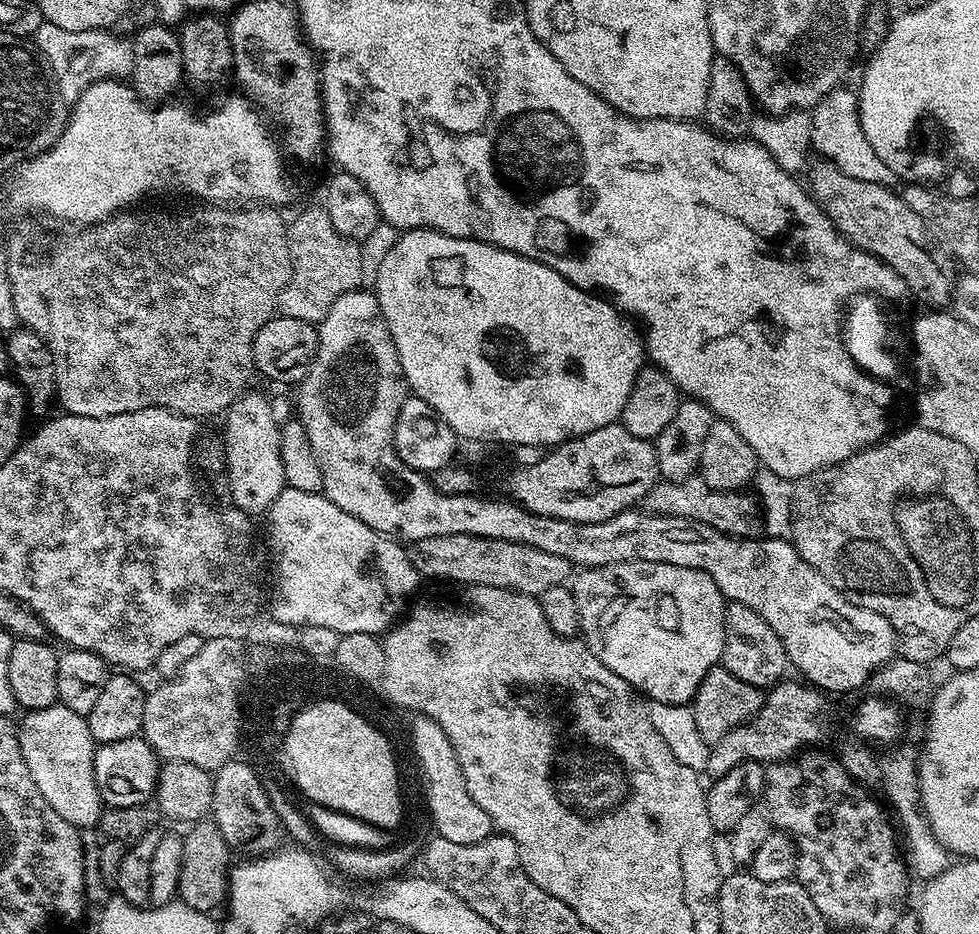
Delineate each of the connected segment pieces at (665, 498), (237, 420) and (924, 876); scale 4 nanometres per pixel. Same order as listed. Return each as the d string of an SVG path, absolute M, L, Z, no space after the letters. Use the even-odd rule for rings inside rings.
M700 475L688 476L685 480L664 480L657 482L648 495L644 497L642 504L647 511L659 516L681 516L687 520L693 520L706 526L714 526L727 536L741 538L756 538L762 532L761 506L753 497L744 496L743 491L723 492L706 486L706 482Z
M253 390L245 391L228 407L222 439L226 446L226 462L230 474L232 504L241 512L256 518L267 513L285 488L280 453L280 425L272 404Z
M897 743L891 749L888 757L883 757L880 766L880 783L882 785L883 799L887 807L894 813L895 819L900 819L899 827L902 829L902 846L906 851L906 863L909 873L914 874L920 882L934 879L936 875L942 874L950 865L950 853L938 838L934 838L934 832L930 830L924 810L920 807L920 783L918 782L918 759L917 745ZM888 799L888 800L887 800ZM892 808L893 809L892 809ZM904 827L904 832L903 828Z

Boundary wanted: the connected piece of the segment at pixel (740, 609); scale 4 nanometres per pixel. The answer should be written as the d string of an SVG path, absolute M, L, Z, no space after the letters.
M729 603L724 609L724 654L722 666L734 674L734 678L742 678L742 682L750 682L750 686L767 690L785 679L789 671L790 661L786 654L786 646L782 646L782 638L774 634L770 622L762 618L750 606Z

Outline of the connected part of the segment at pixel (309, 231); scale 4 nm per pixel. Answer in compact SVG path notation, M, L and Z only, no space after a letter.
M322 206L304 208L293 220L287 221L288 249L292 263L292 276L282 295L276 300L277 313L286 318L319 325L330 314L330 306L342 294L355 292L364 284L362 254L357 241L346 238L334 230L330 214Z

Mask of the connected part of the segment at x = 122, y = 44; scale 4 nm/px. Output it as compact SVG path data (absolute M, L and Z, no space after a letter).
M44 23L38 26L34 43L37 50L48 59L58 90L65 101L75 102L91 84L99 80L124 80L131 77L134 66L134 50L131 43L123 40L112 30L62 30L62 26Z

